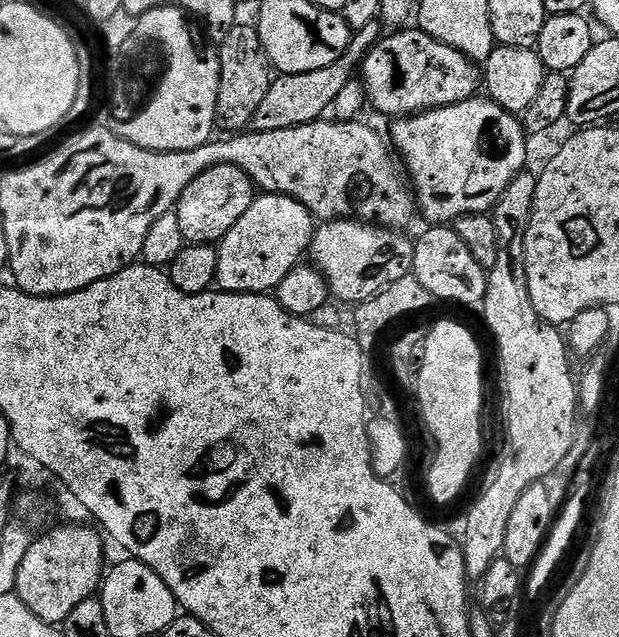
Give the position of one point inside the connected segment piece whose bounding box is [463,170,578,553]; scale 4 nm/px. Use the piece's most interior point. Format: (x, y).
(540, 390)

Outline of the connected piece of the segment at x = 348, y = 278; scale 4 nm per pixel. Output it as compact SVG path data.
M357 219L330 220L312 233L310 260L312 256L311 263L327 278L329 293L340 303L355 306L412 272L416 246L404 235L403 231L362 224Z

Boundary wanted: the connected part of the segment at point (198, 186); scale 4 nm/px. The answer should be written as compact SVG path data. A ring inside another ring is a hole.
M214 166L207 168L181 194L174 211L178 214L178 226L182 226L182 234L189 245L219 245L230 230L234 230L234 222L250 210L258 189L250 177L238 166Z

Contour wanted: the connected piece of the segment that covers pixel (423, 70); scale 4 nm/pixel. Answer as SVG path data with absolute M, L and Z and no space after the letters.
M412 26L385 35L368 51L368 57L362 65L362 79L371 107L376 107L384 116L403 118L415 116L417 112L428 112L431 108L445 108L473 99L479 93L476 91L482 88L482 72L476 68L479 68L477 61L430 38L430 34L421 32L419 27Z

